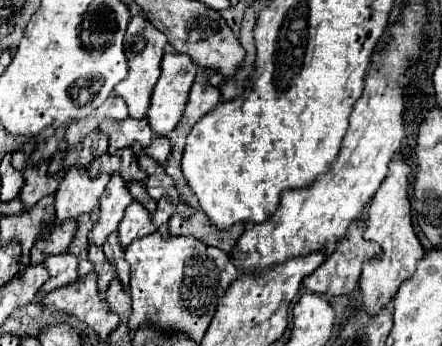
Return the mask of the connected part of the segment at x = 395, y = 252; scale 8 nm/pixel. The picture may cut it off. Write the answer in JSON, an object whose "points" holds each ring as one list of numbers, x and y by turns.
{"points":[[394,160,388,166,388,174,382,182,382,186,376,190,376,196,370,200,368,210,368,228,364,232,366,240,374,240,382,248,382,256,372,258,364,262,364,270,360,276,360,290,364,294,362,308,370,314,376,314,398,292,400,284,408,280,408,276,414,274,418,260,424,256,424,248,418,242,414,228,412,228,412,216,410,216,410,200,408,200,408,176,410,168,402,160]]}

